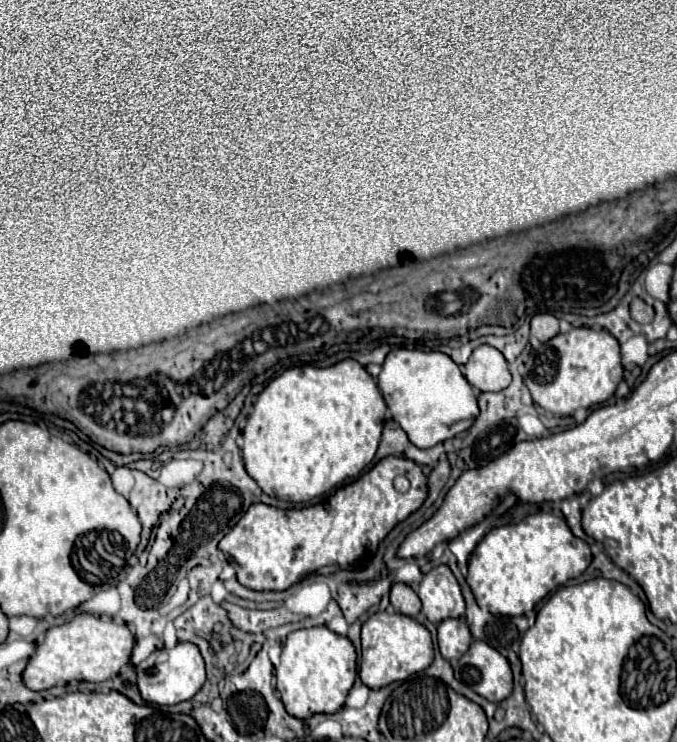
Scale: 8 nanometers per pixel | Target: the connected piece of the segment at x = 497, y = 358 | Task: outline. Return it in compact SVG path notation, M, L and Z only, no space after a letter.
M479 346L465 364L467 382L479 392L501 392L511 384L507 360L493 346Z

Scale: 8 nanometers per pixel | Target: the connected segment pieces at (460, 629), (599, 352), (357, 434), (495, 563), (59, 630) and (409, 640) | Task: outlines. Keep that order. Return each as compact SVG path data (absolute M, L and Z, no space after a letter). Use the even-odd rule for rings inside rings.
M447 618L437 626L437 632L439 652L445 660L459 660L473 642L465 618Z
M573 328L569 334L557 334L549 342L545 342L533 360L533 366L529 374L525 376L525 386L529 388L533 402L541 406L543 410L555 414L555 416L573 416L579 408L591 408L595 404L601 404L609 400L615 394L615 388L623 380L623 364L619 354L619 342L605 330L591 330L591 328Z
M351 358L331 368L289 368L257 396L253 414L243 430L243 462L247 474L251 474L265 494L285 502L299 504L331 492L345 480L357 478L371 464L379 446L385 412L387 406L375 380Z
M535 512L519 524L493 528L477 544L469 558L467 584L471 586L479 608L491 610L491 614L521 616L567 580L583 574L592 558L587 542L573 536L563 518L549 512Z
M79 614L63 626L49 628L37 640L37 652L29 658L23 672L23 682L31 690L49 690L59 682L85 680L85 682L105 682L131 660L135 646L135 636L125 624L103 622L99 616Z
M375 612L363 624L361 630L361 664L359 676L365 686L379 690L391 682L409 678L415 672L425 670L433 662L433 642L429 630L417 620L397 612Z

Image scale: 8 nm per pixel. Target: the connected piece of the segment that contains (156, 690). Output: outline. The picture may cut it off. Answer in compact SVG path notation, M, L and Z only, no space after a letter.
M189 642L177 644L175 648L161 648L153 652L147 660L135 666L135 670L137 670L137 686L141 692L141 698L149 704L159 704L159 706L179 704L183 700L193 698L205 682L203 658L199 654L199 648L191 646Z

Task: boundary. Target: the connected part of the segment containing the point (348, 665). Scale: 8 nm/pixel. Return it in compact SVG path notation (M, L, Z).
M315 626L291 632L283 644L281 664L277 666L277 690L285 710L309 720L313 714L335 714L343 708L345 698L357 676L357 654L349 638L331 632L327 626Z

